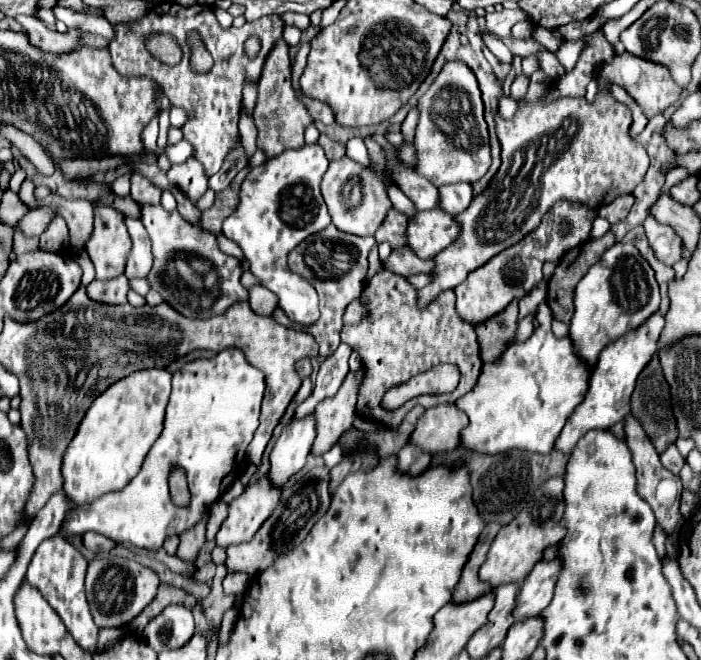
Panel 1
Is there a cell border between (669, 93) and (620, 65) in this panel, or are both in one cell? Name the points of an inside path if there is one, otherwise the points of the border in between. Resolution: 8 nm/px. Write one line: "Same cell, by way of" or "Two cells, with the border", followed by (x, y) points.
Same cell, by way of (643, 64)

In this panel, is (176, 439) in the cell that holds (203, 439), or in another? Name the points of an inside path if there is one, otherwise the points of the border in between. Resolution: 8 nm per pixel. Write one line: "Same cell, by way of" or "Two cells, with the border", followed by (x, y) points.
Same cell, by way of (189, 443)

